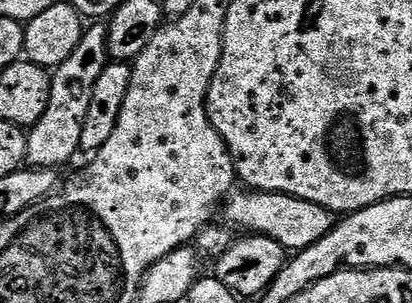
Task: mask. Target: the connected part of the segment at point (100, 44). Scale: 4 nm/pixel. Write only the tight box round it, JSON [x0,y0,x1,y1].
[26,23,108,170]

